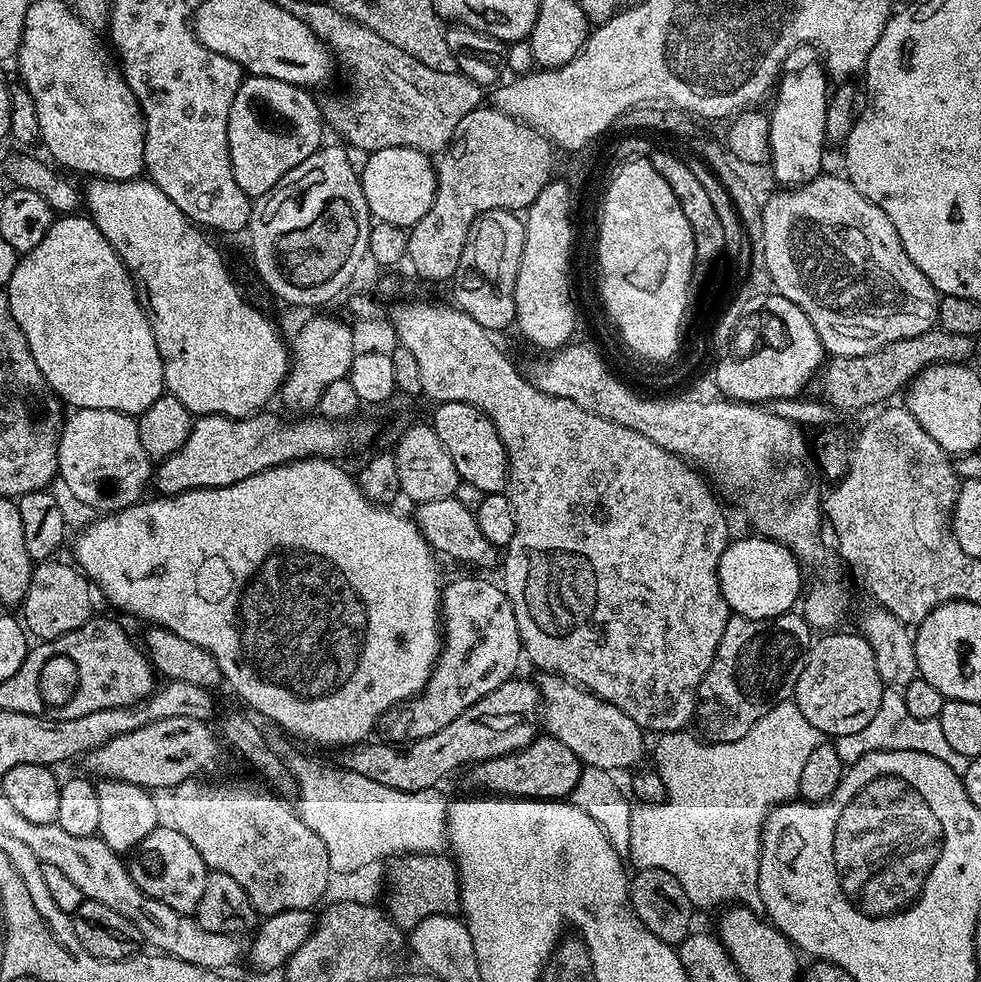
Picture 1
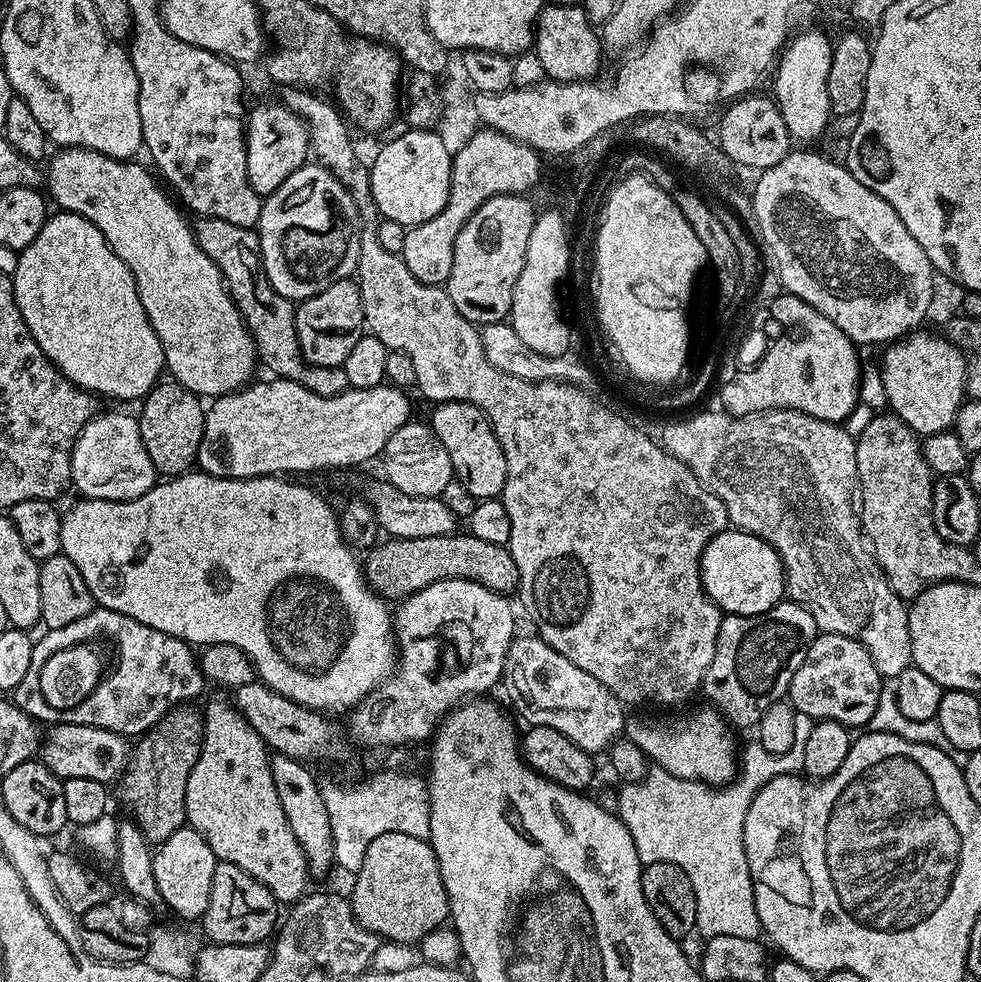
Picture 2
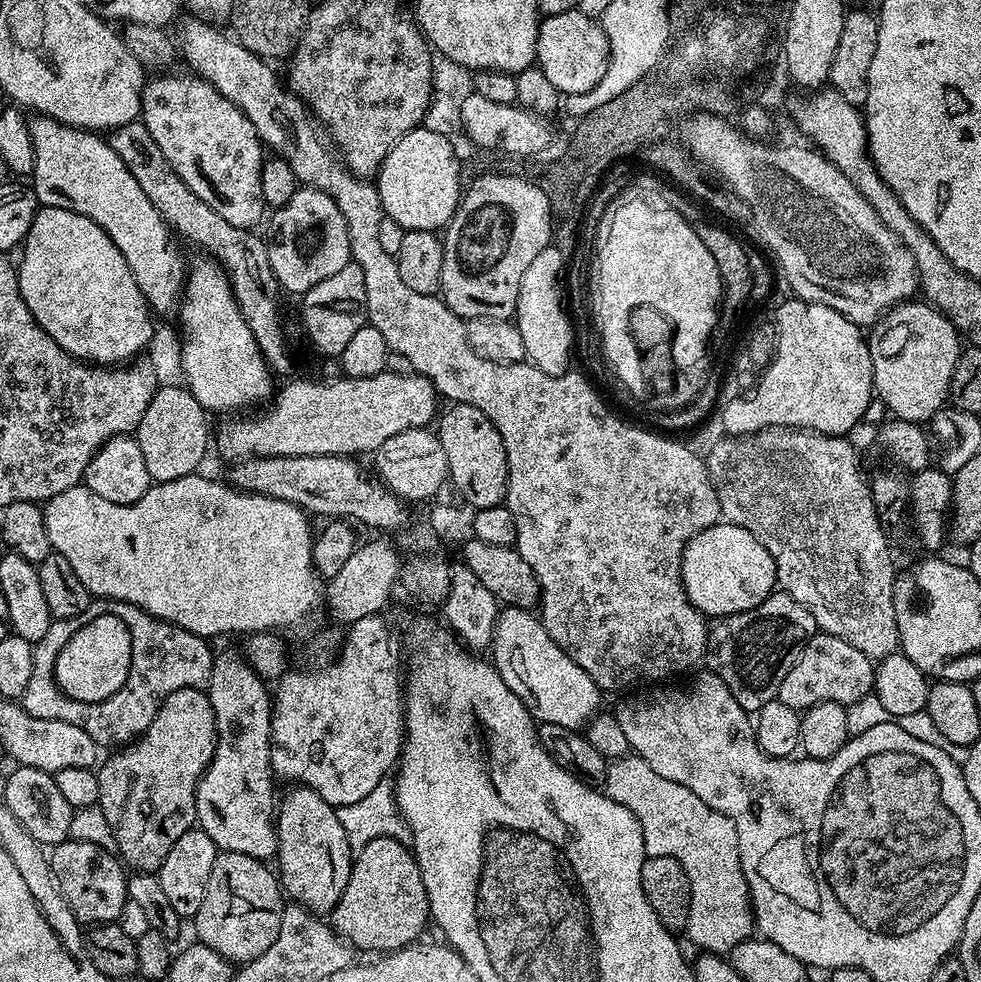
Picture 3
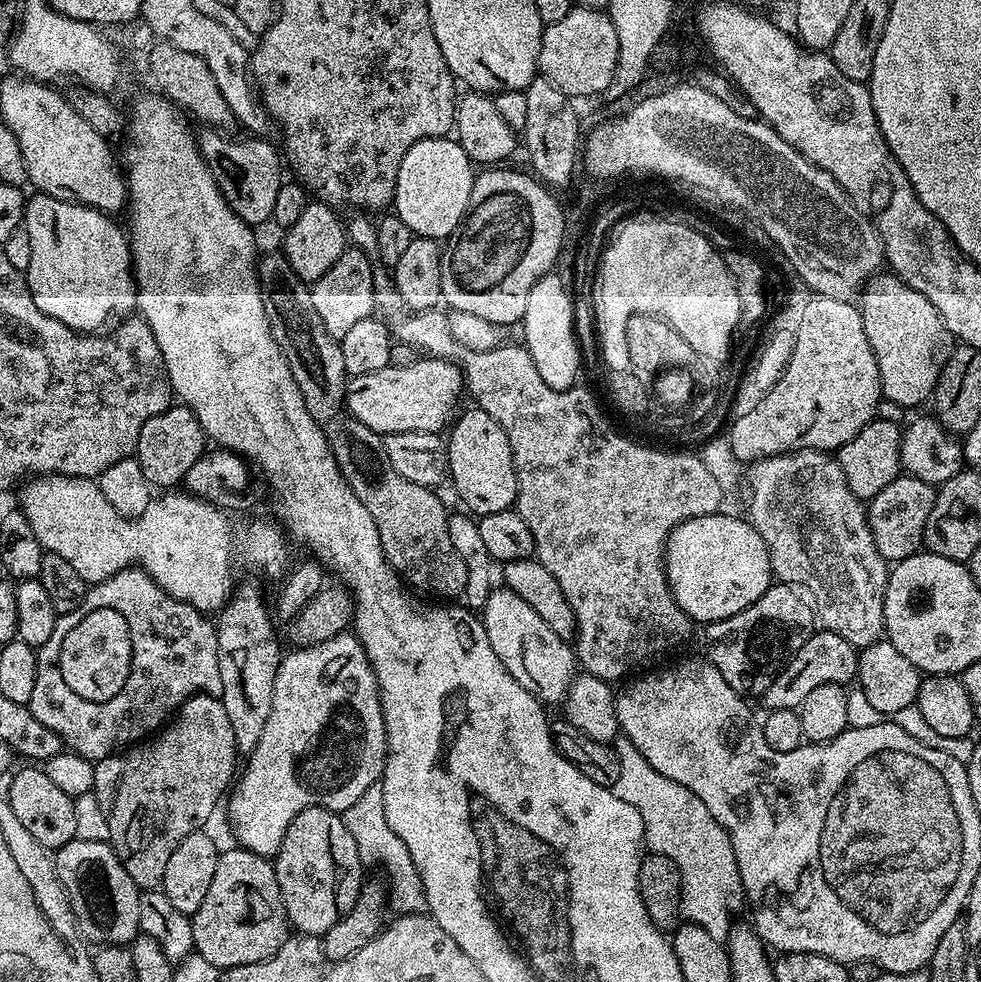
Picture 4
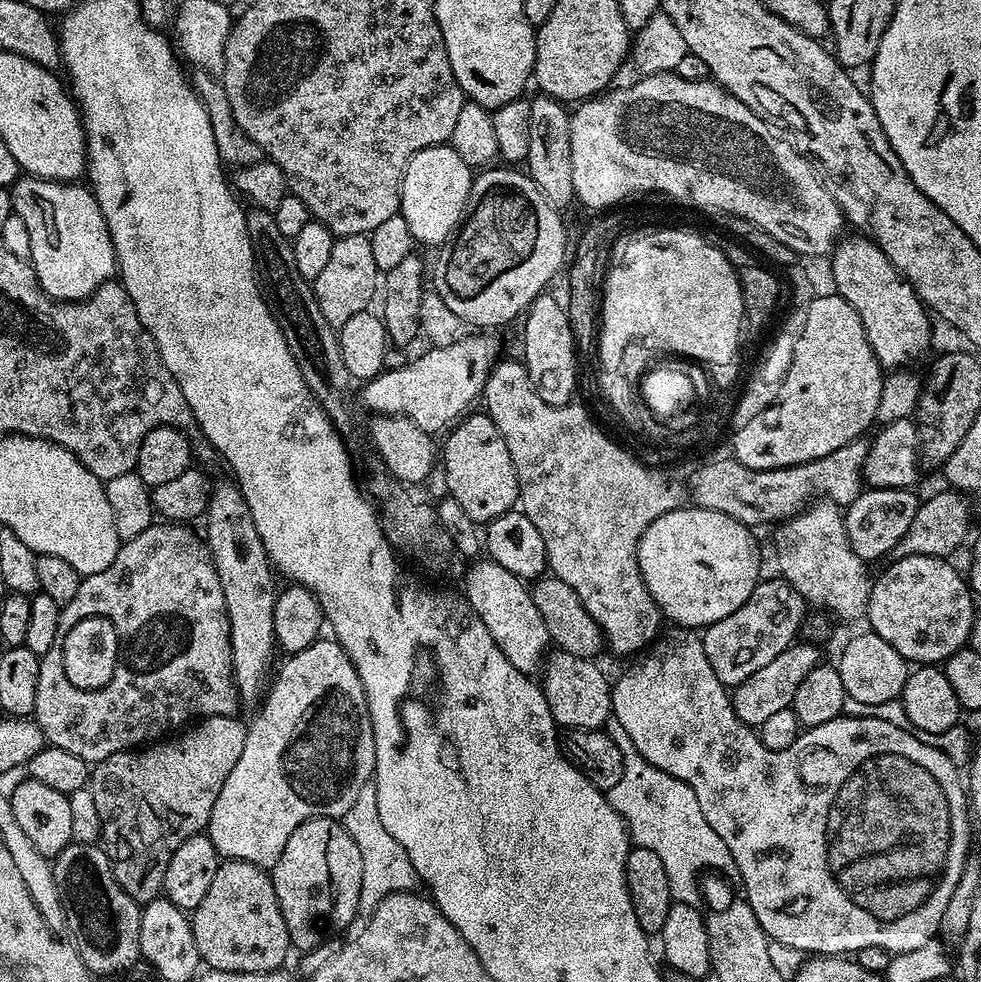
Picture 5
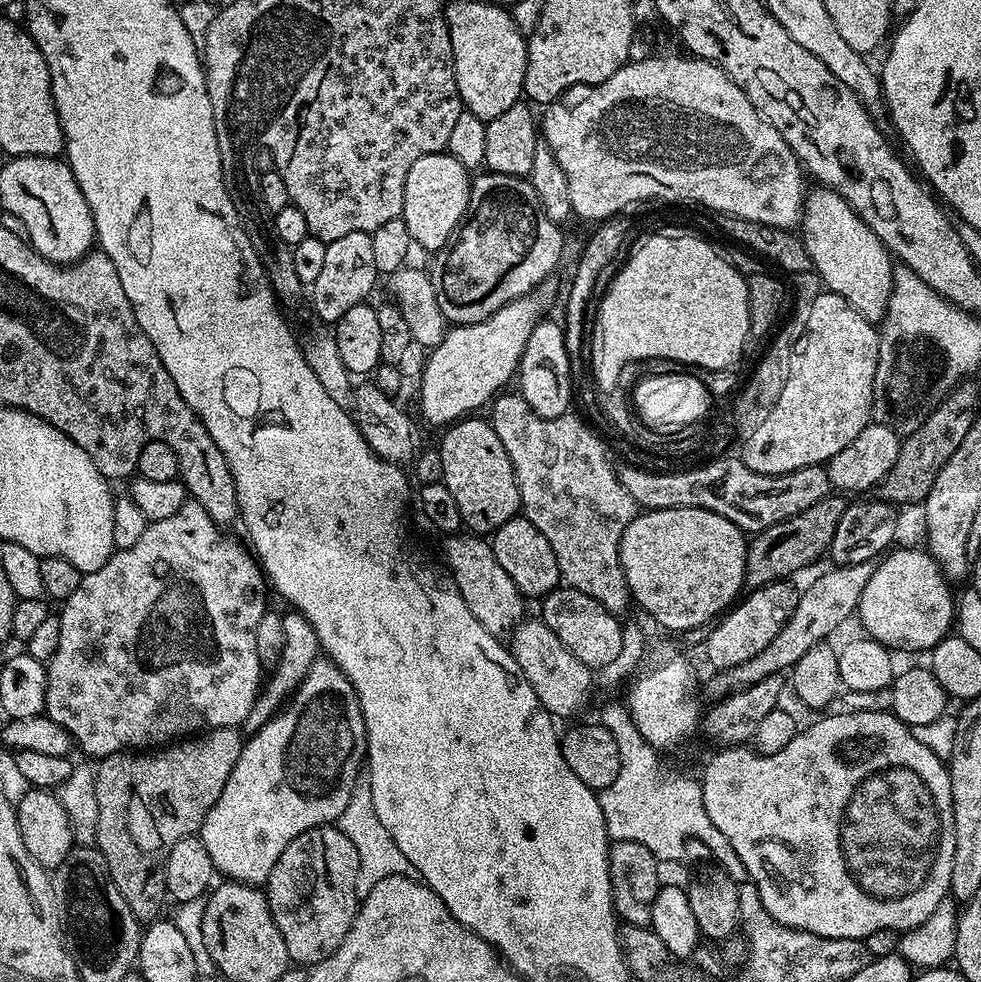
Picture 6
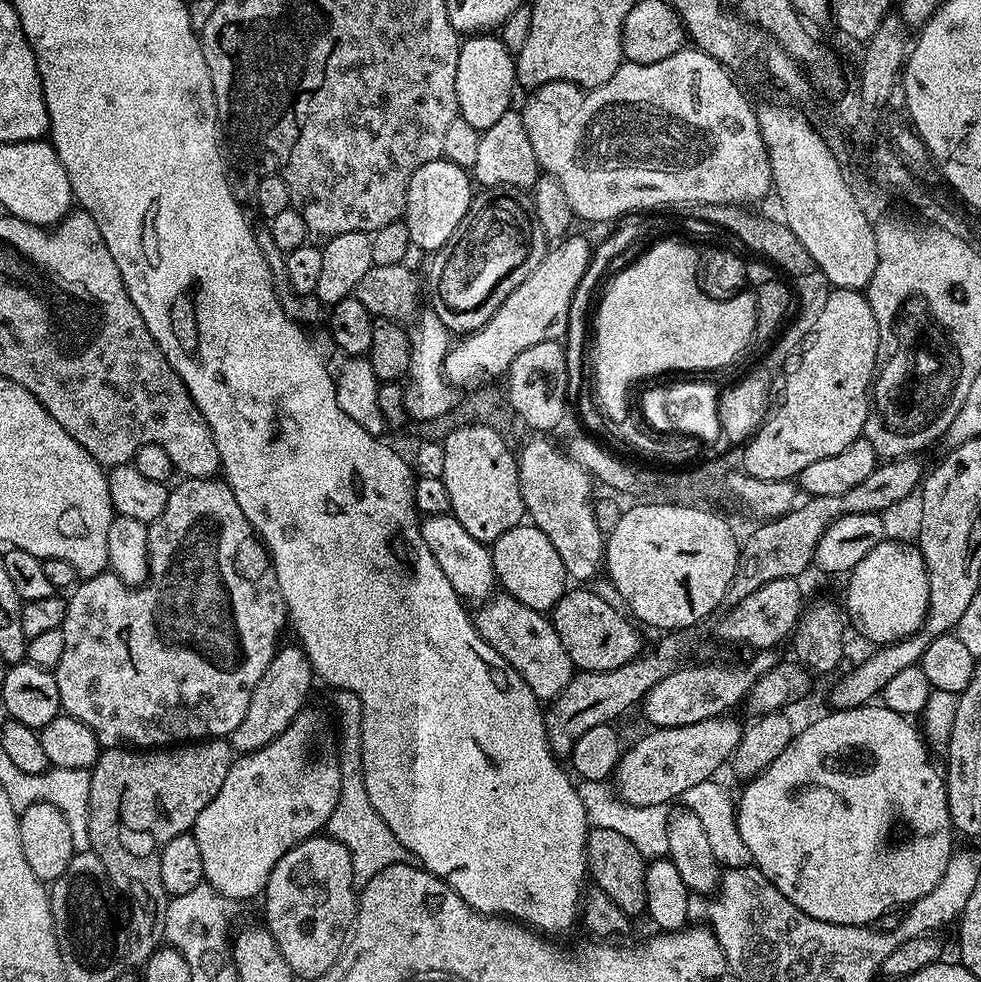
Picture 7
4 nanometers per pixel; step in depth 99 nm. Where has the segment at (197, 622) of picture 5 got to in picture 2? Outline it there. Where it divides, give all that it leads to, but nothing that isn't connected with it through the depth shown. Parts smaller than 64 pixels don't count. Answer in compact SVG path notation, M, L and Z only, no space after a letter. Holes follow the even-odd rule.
M93 607L86 618L78 618L78 622L69 622L66 626L49 628L43 634L45 636L32 645L30 671L22 677L22 682L18 682L14 693L14 703L37 722L44 722L54 712L44 700L39 686L43 664L60 650L95 641L95 636L109 636L116 643L116 665L84 701L67 713L67 723L97 724L122 737L139 738L153 731L167 712L185 702L192 702L206 688L193 645L170 634L162 634L162 630L142 626L142 622L134 622L134 618L111 612L109 608Z

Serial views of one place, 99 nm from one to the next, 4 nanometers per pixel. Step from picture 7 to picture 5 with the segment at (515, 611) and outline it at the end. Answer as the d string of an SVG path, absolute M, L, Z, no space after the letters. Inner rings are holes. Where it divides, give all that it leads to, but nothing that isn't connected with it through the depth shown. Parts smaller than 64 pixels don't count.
M559 650L547 653L542 665L544 680L542 687L544 697L550 706L550 714L556 719L561 729L595 728L603 729L612 715L612 684L604 677L602 669L596 665L595 659L578 658L578 654L570 654Z

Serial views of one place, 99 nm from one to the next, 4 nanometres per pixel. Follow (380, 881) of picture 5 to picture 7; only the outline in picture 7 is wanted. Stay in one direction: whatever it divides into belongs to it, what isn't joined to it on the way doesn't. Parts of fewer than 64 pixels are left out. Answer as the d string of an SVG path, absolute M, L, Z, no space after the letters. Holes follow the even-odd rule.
M337 691L336 712L340 715L338 720L338 759L340 762L340 773L342 774L342 786L338 806L334 806L334 814L330 814L326 825L327 835L334 837L352 855L352 869L354 870L354 882L357 889L367 886L382 870L386 870L395 864L409 863L410 857L406 846L394 838L390 826L374 810L374 802L370 802L370 794L366 794L366 778L364 767L360 761L360 731L364 715L362 714L362 702L353 692ZM341 728L341 732L340 732Z

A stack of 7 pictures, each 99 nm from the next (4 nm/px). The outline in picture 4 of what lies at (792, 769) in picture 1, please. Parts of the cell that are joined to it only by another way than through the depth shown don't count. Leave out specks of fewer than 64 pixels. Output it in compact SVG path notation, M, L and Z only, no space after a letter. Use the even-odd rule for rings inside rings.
M623 734L617 736L614 747L618 754L620 769L618 770L618 782L611 787L612 793L618 798L622 798L622 802L634 806L634 810L638 810L638 814L642 814L644 843L647 851L657 856L670 858L674 862L674 866L678 866L680 916L687 923L706 930L706 934L710 934L710 938L721 942L727 941L734 928L732 915L739 910L740 903L742 905L745 903L746 897L742 878L738 874L738 862L734 858L734 846L730 846L730 838L726 834L726 830L713 818L710 810L706 810L703 802L690 790L686 790L686 786L658 774L658 770L654 770L650 766L650 762L646 762L646 758L642 758L642 754L638 754L634 742L630 742L627 736Z

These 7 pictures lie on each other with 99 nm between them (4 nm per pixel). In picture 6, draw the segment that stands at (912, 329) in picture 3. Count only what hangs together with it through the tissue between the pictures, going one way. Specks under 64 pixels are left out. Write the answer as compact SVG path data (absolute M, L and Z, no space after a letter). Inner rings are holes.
M823 186L804 197L802 239L812 267L827 291L838 294L867 320L883 321L892 293L893 257L866 222L838 193Z

